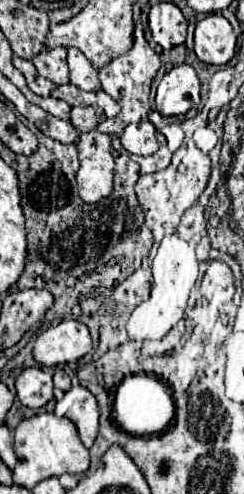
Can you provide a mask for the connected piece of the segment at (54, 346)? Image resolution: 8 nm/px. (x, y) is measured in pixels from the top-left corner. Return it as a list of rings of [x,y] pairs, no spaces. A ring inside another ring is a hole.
[[[61,321],[55,327],[43,331],[33,347],[33,357],[39,365],[55,367],[59,363],[71,363],[91,351],[89,329],[79,321]]]

